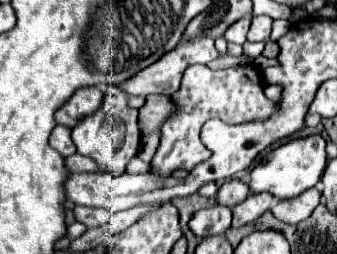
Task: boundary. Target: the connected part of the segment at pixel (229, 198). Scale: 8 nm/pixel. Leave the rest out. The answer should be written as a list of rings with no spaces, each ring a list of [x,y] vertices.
[[[229,180],[225,182],[219,192],[217,192],[217,204],[219,206],[237,206],[239,202],[243,202],[249,196],[249,186],[243,184],[241,180]]]

